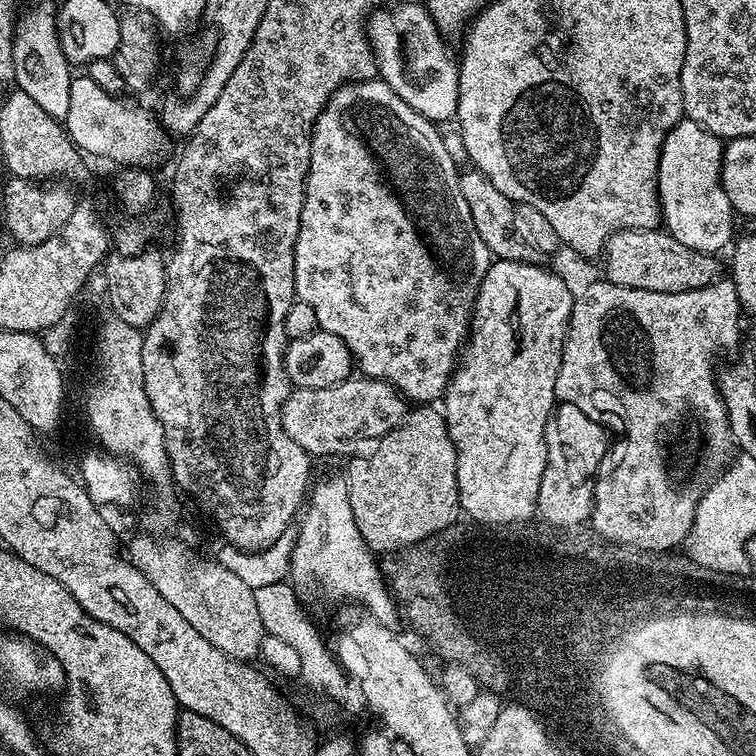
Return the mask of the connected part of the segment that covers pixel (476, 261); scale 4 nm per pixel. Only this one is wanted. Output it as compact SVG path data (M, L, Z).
M382 79L358 80L343 84L328 100L327 106L318 114L316 125L312 127L310 166L304 183L298 240L294 246L296 300L306 302L306 306L314 309L319 331L338 334L338 338L346 342L348 351L352 353L355 367L361 368L364 371L361 373L367 379L385 380L405 401L415 402L420 406L439 401L452 381L458 357L468 339L476 295L482 286L482 278L486 278L486 270L494 259L486 242L482 242L478 230L474 230L470 206L466 206L466 198L462 198L460 172L458 167L456 168L456 160L452 157L451 150L444 145L444 140L436 128L439 127L422 114L418 114L418 110L406 106L406 102L402 102L402 98L398 98L398 94L394 94L394 90L390 90L390 86L386 86Z

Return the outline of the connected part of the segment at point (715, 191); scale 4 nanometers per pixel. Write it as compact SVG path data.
M683 119L674 125L660 151L660 210L666 231L682 246L720 254L733 243L734 213L720 181L725 141L698 122Z

